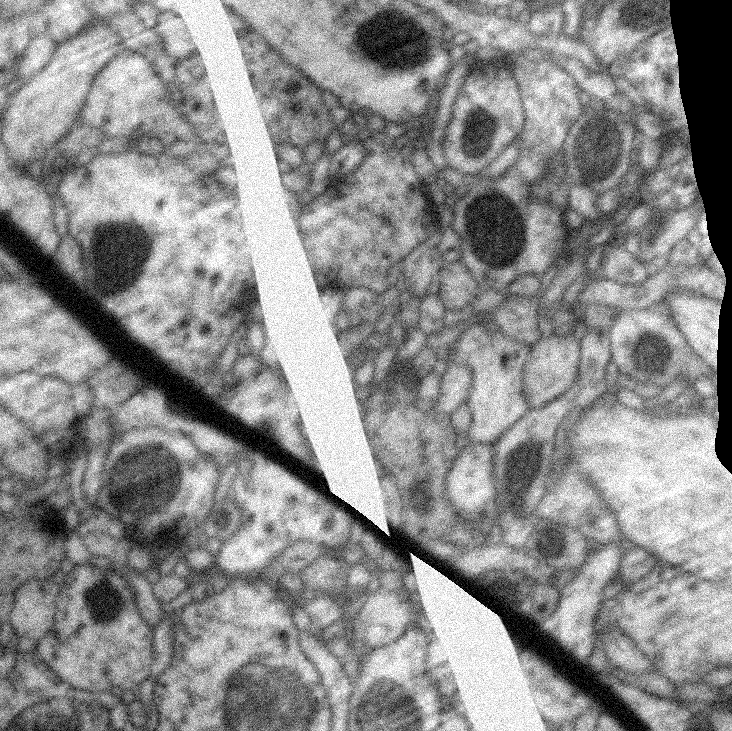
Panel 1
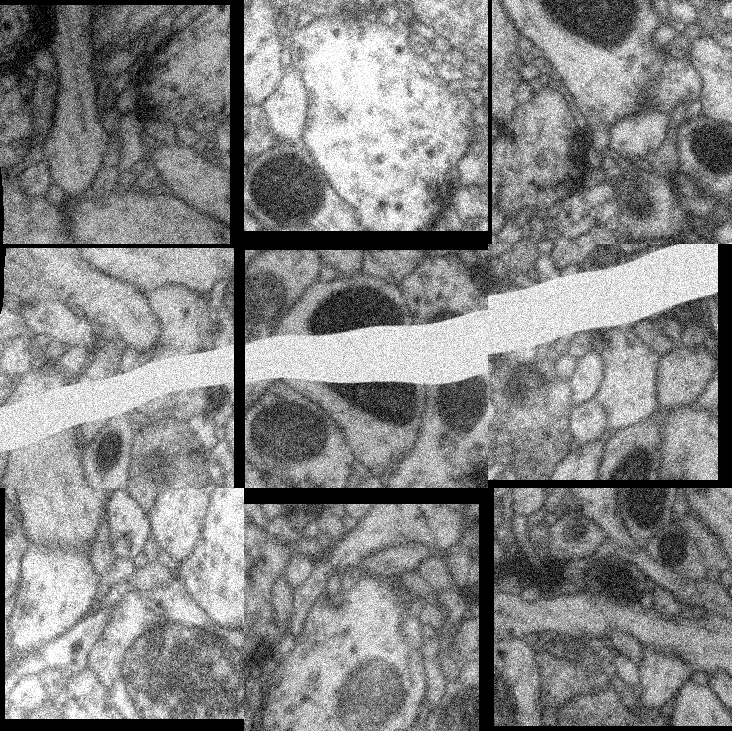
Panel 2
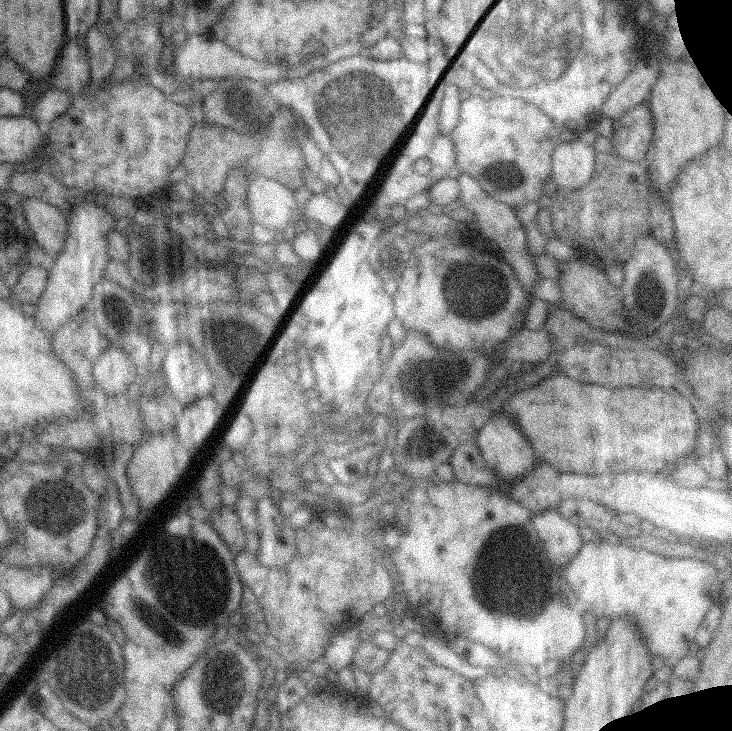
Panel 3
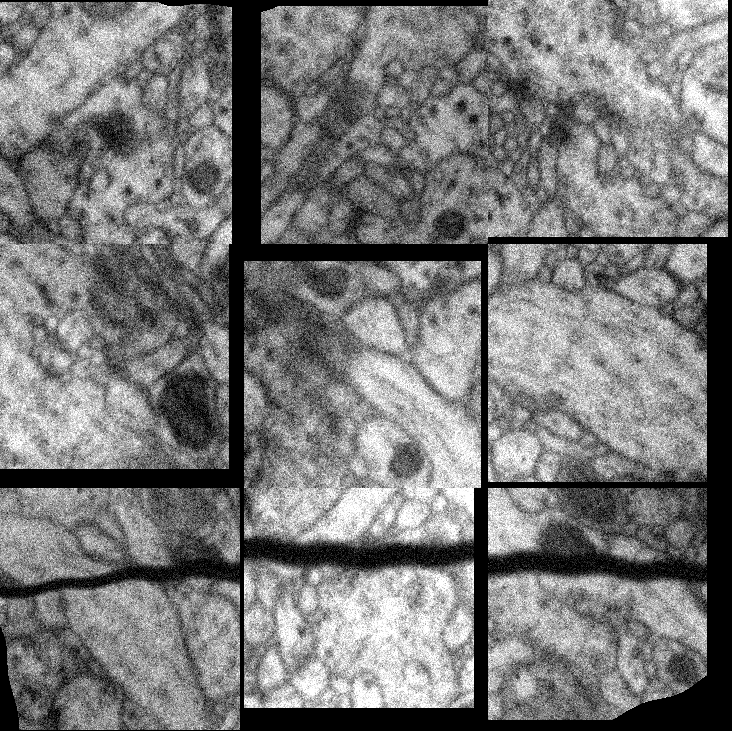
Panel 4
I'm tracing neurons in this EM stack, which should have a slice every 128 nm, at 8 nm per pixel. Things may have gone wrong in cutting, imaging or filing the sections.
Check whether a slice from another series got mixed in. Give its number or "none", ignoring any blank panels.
none

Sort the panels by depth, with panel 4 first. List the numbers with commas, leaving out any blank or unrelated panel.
4, 2, 1, 3

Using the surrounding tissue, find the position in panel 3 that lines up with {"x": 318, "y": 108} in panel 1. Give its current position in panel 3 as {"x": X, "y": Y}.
{"x": 377, "y": 695}

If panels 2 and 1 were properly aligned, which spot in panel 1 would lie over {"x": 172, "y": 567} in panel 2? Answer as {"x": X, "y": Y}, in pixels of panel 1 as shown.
{"x": 36, "y": 652}

